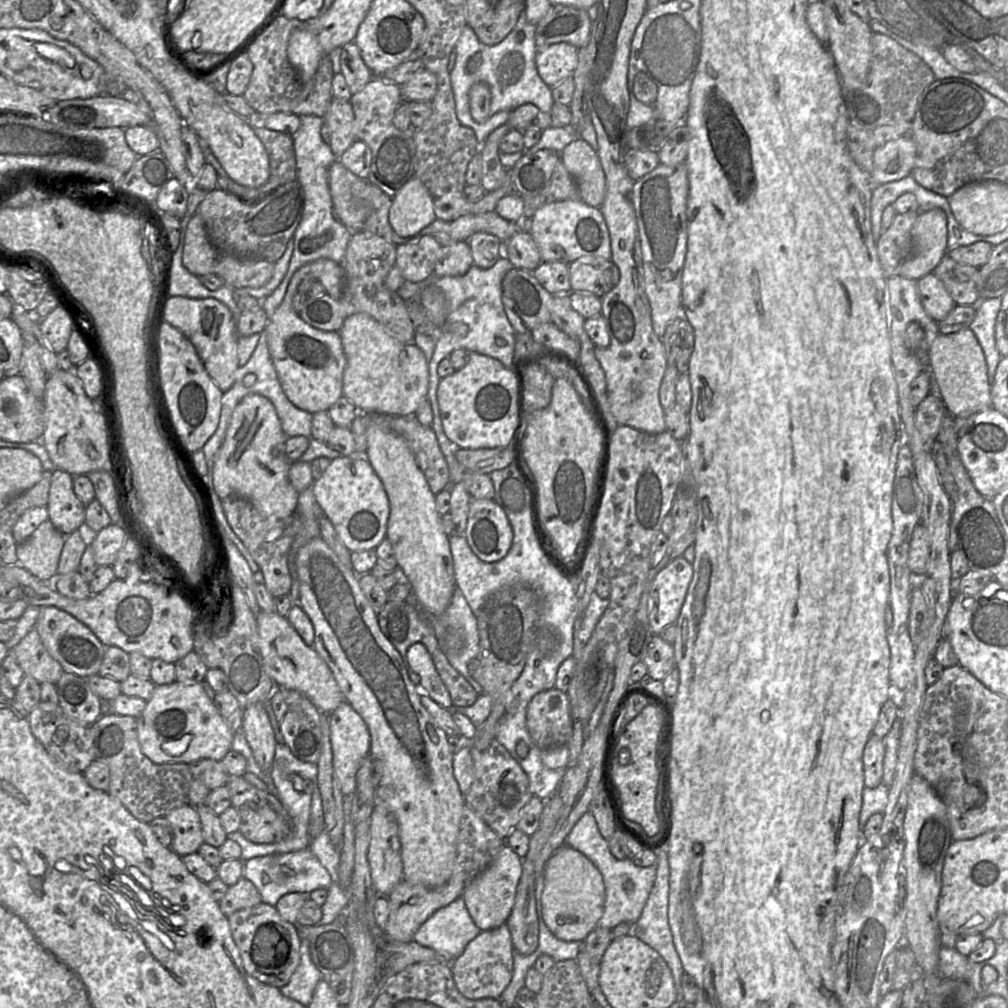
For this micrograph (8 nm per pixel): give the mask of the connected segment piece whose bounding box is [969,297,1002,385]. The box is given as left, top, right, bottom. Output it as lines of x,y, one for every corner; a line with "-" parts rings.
1002,297
982,299
976,306
976,315
969,328
978,339
987,364
988,381
992,385
997,366
1002,358
996,346
995,326

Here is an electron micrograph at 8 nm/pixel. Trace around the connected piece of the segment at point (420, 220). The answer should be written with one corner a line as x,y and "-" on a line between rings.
412,176
392,198
388,218
401,237
417,235
436,219
433,198
417,177

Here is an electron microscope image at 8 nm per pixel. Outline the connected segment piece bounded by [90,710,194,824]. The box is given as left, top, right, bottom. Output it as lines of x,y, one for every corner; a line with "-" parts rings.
105,710
102,716
90,725
95,746
95,760
103,761
110,768
108,793
116,797
138,820
150,823
158,817
165,817
171,810
189,804
189,790
193,778
190,766
185,763
155,764
145,756
138,741
137,718
120,716

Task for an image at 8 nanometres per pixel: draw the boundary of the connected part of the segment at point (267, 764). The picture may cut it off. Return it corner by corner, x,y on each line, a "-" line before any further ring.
255,703
243,710
241,730
261,771
270,776
277,743
263,704

